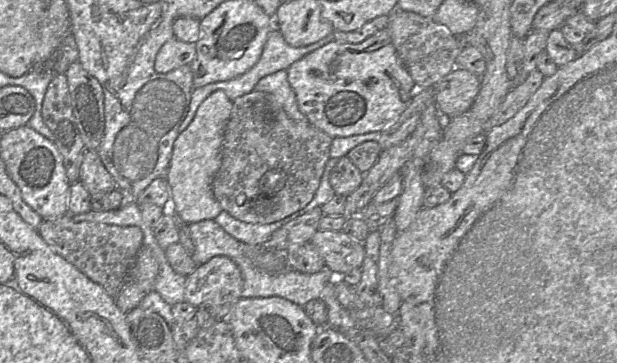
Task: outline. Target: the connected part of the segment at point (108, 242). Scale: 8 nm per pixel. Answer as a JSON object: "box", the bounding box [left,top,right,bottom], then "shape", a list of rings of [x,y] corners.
{"box":[37,214,143,298],"shape":[[[65,214],[57,219],[42,220],[37,230],[54,252],[100,285],[113,298],[116,298],[122,290],[137,254],[143,246],[143,233],[137,226],[74,221],[72,214]]]}

